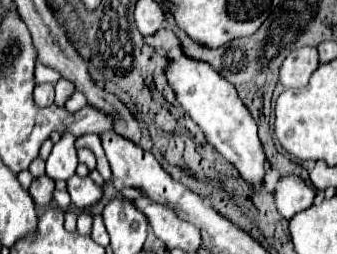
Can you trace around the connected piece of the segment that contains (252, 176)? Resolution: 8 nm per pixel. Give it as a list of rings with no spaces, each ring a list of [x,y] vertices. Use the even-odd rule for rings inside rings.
[[[189,56],[169,60],[165,68],[165,78],[173,88],[177,102],[203,130],[207,142],[235,166],[235,170],[253,190],[261,190],[267,158],[261,142],[257,140],[257,124],[249,116],[243,102],[239,100],[237,90],[225,78],[221,78],[219,72],[215,72],[207,62]]]

